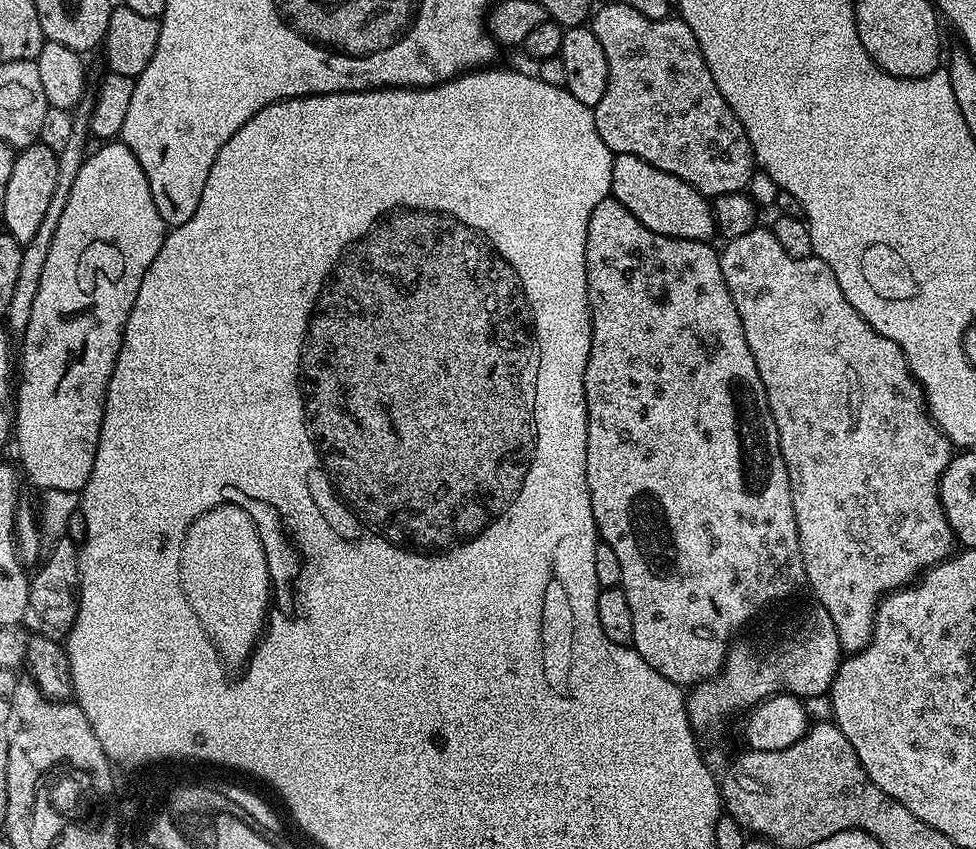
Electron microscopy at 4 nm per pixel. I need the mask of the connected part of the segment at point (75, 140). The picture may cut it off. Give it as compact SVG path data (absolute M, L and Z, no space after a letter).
M85 93L83 99L79 101L73 111L74 118L68 132L68 136L63 144L59 147L57 156L59 158L57 185L54 186L53 197L50 198L49 205L42 216L42 221L38 226L37 233L31 238L30 242L23 245L23 254L21 267L18 270L17 285L14 286L13 297L10 298L10 305L7 307L7 314L4 317L9 335L13 339L21 339L25 332L26 326L30 322L30 313L34 306L34 297L38 294L38 285L41 281L42 269L46 264L47 255L50 252L50 245L54 238L54 233L58 228L59 219L66 208L66 201L70 196L70 189L74 186L74 180L84 165L84 161L88 157L88 149L86 146L90 141L89 118L93 112L93 102L95 95L93 93Z

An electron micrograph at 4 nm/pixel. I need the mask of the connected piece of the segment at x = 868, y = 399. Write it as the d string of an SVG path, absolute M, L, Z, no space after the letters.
M764 226L750 230L750 234L742 234L742 238L729 240L723 246L725 248L720 252L722 278L726 278L726 286L730 290L730 298L734 298L738 318L742 318L746 346L750 346L750 354L754 354L754 362L766 390L774 426L778 426L778 442L790 478L794 518L804 559L804 579L807 587L812 587L812 592L816 595L815 603L824 608L834 621L834 630L838 630L841 649L848 654L860 652L872 636L872 624L876 621L876 608L881 600L889 592L911 585L929 568L948 559L953 551L952 528L946 522L940 505L940 479L946 466L952 461L954 445L933 422L928 406L924 403L924 392L920 383L912 377L904 351L894 342L890 342L890 338L882 338L882 334L878 334L878 330L869 326L866 318L862 318L862 314L858 314L858 310L854 310L854 306L846 302L842 286L838 286L838 278L834 278L834 270L830 270L826 262L822 262L815 254L804 260L790 258L790 254L786 254L786 250L778 246L778 238L774 238L774 234Z

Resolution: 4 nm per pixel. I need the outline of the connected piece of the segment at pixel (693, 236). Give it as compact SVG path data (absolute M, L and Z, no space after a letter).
M619 154L613 159L611 195L626 206L642 226L663 236L708 242L713 239L711 236L717 235L709 197L682 182L682 178L666 174L666 170L658 170L634 154Z

